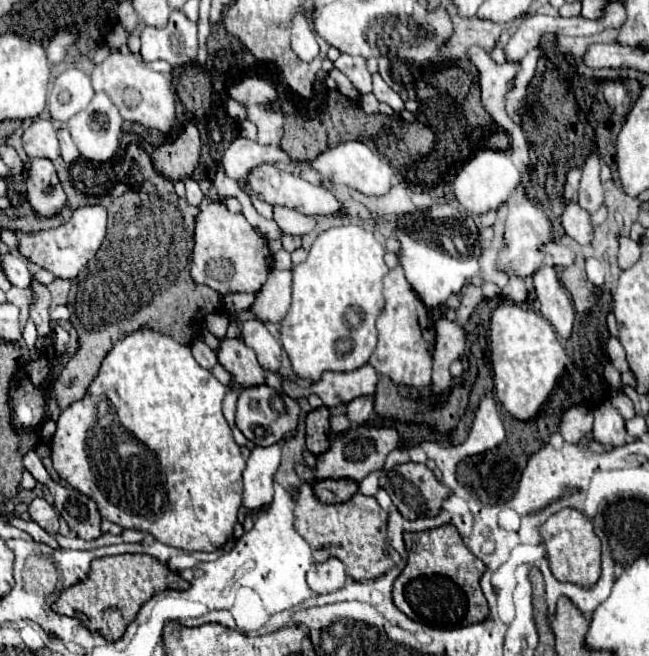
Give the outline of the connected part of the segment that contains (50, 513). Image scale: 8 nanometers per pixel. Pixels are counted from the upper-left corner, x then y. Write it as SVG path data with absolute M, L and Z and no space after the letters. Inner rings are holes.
M34 499L28 507L28 513L30 513L32 521L38 523L46 533L50 533L52 537L58 533L58 517L56 517L52 505L48 505L44 499Z

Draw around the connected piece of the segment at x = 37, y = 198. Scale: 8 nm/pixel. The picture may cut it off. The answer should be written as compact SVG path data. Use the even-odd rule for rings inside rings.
M30 159L28 161L28 177L24 181L24 189L26 189L26 199L32 205L32 209L40 215L40 217L56 217L62 213L62 209L66 207L66 193L60 185L60 179L56 175L56 169L52 165L50 159Z

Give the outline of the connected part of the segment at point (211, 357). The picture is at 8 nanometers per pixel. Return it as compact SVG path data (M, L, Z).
M196 339L196 341L192 343L192 353L194 353L196 361L198 361L204 369L212 369L212 367L218 363L216 351L212 351L202 339Z

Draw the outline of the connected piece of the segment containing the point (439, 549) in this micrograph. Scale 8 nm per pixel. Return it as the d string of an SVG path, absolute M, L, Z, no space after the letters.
M442 525L424 533L404 535L408 563L394 581L394 605L412 621L434 629L456 629L480 623L488 617L486 597L480 589L484 563L462 543L456 527Z

